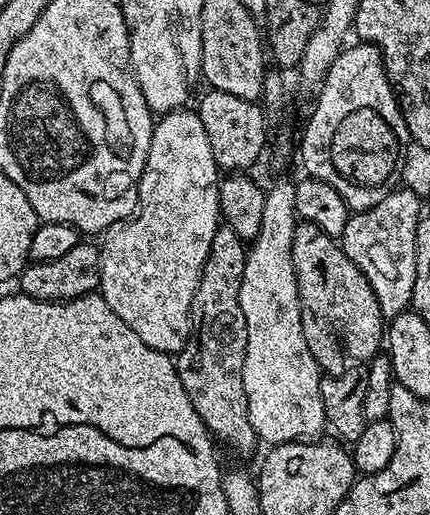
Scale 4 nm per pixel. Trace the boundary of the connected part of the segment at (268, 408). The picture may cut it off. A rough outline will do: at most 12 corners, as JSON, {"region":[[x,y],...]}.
{"region":[[295,184],[266,189],[241,278],[249,422],[267,446],[327,419],[305,342]]}

